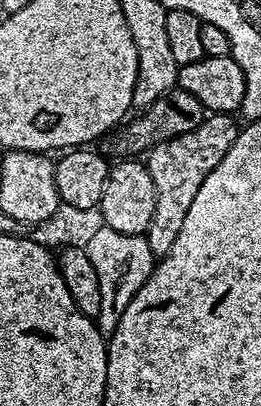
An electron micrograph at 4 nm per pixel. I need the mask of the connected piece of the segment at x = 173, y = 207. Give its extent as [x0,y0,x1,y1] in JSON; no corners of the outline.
[145,113,241,259]

